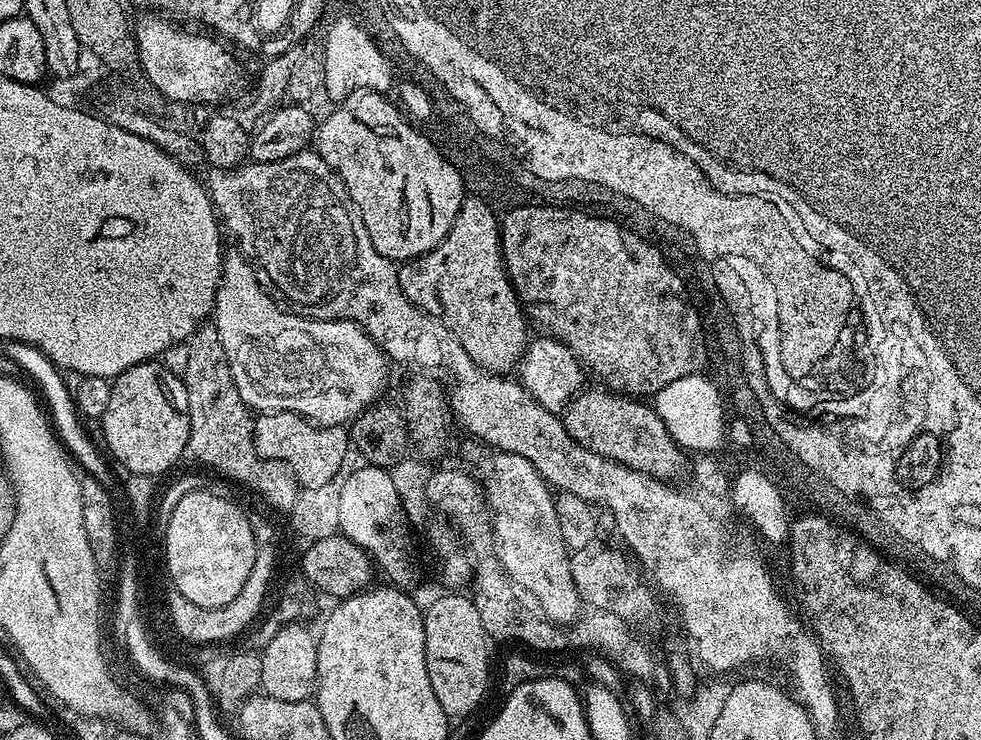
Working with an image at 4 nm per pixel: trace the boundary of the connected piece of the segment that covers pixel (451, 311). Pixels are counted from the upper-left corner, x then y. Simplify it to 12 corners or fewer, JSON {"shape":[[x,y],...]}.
{"shape":[[465,199],[444,241],[401,263],[409,305],[484,372],[519,367],[526,316],[500,220]]}

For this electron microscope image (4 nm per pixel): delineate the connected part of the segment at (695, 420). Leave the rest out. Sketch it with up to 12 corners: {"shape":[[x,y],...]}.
{"shape":[[700,374],[668,384],[654,407],[678,445],[712,454],[725,405]]}

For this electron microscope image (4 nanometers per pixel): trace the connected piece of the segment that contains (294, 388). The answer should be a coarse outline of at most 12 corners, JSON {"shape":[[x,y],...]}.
{"shape":[[239,250],[214,323],[249,409],[345,425],[386,384],[350,320],[285,310]]}

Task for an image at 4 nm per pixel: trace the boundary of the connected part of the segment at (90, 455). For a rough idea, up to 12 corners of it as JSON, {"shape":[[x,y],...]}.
{"shape":[[7,341],[5,354],[39,384],[59,441],[105,489],[114,476],[80,428],[61,371],[36,347]]}

